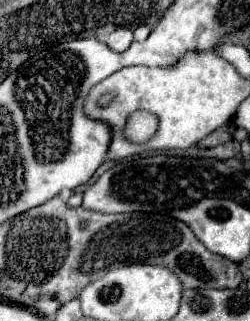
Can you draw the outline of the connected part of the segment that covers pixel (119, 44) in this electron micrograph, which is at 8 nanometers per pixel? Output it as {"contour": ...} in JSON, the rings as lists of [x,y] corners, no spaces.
{"contour":[[[120,27],[120,29],[112,31],[112,33],[108,35],[106,45],[108,45],[110,49],[118,51],[118,53],[126,51],[126,49],[132,45],[132,31],[130,31],[130,29],[126,29],[126,27]]]}

